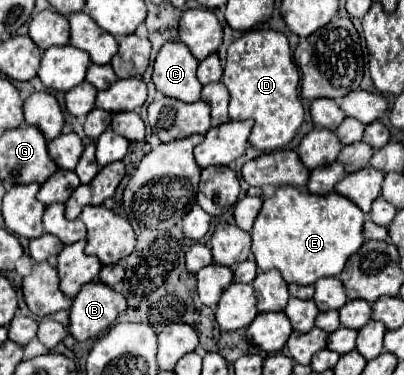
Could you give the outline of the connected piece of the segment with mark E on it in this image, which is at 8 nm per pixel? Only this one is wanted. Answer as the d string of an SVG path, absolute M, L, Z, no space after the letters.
M282 185L270 199L264 201L252 235L252 255L262 271L272 267L282 273L286 283L312 285L320 277L338 275L348 257L362 247L364 213L348 197L332 191L328 195L314 195L292 185Z

